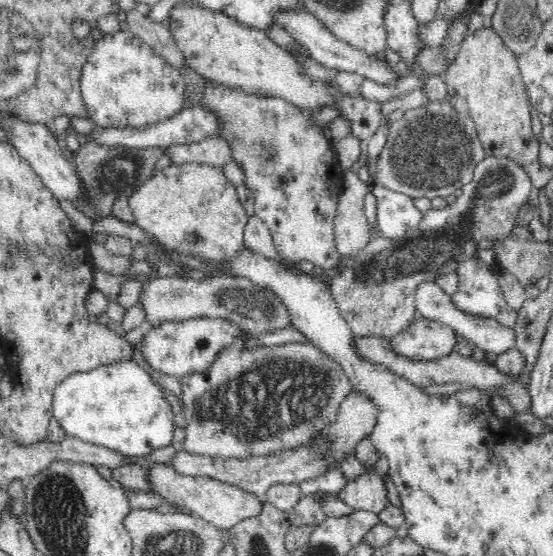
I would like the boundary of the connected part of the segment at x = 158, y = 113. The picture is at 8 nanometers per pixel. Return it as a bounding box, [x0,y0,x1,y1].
[80,34,187,128]

